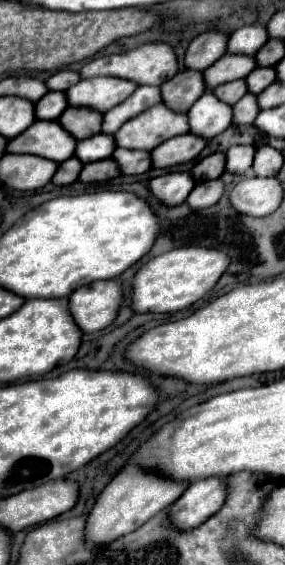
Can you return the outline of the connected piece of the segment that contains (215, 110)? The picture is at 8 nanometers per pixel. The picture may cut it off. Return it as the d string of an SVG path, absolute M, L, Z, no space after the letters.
M207 91L205 95L201 95L193 103L187 115L189 115L191 131L195 131L197 135L203 135L205 139L219 135L233 123L233 107L217 99L213 91Z

